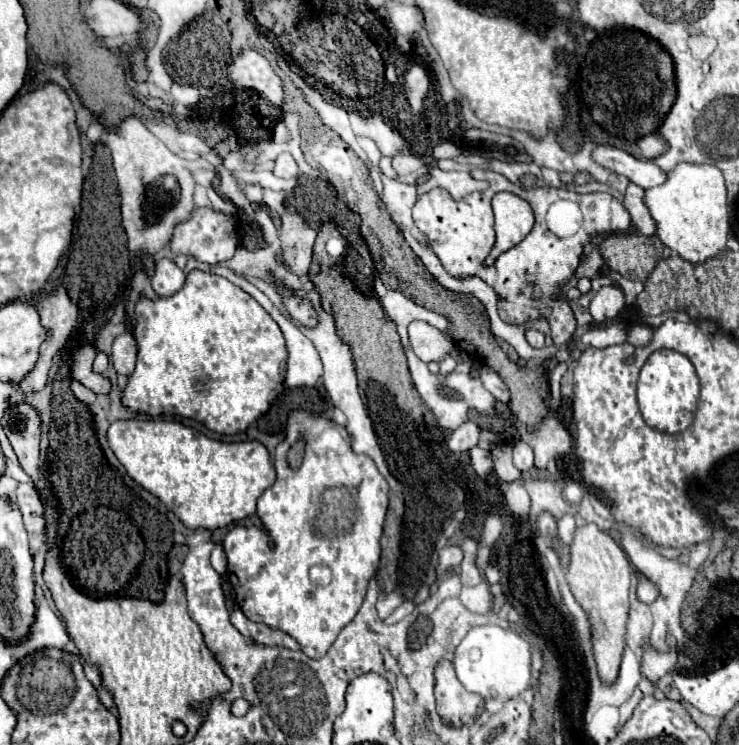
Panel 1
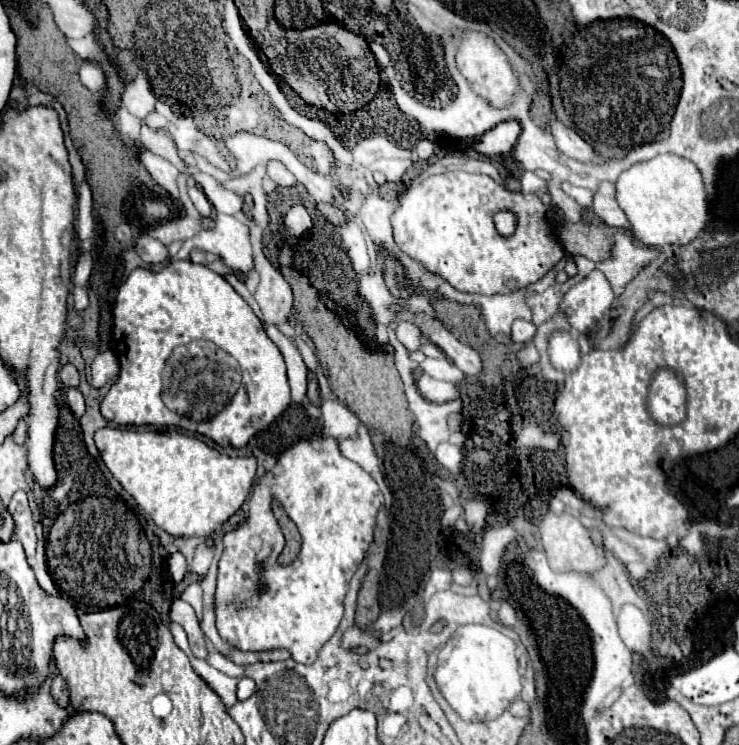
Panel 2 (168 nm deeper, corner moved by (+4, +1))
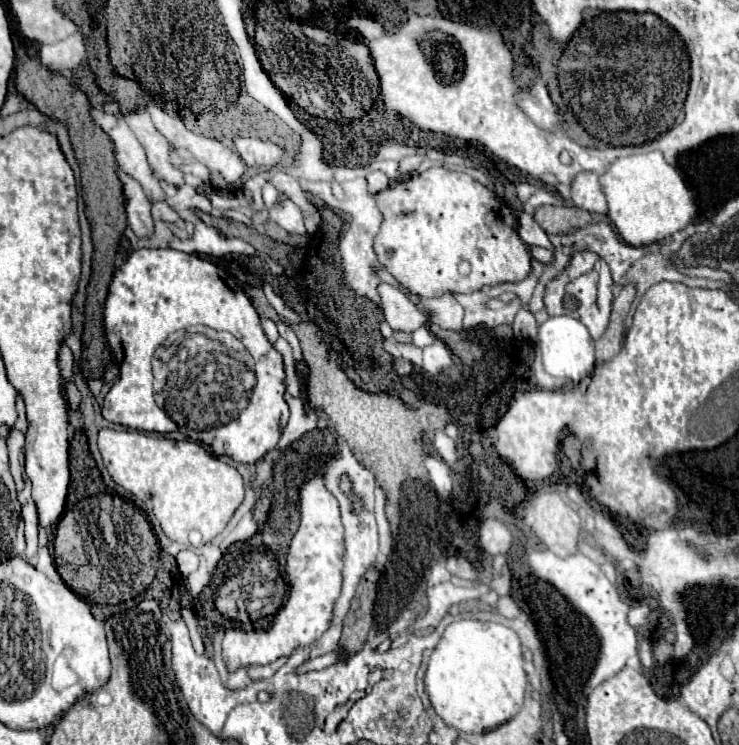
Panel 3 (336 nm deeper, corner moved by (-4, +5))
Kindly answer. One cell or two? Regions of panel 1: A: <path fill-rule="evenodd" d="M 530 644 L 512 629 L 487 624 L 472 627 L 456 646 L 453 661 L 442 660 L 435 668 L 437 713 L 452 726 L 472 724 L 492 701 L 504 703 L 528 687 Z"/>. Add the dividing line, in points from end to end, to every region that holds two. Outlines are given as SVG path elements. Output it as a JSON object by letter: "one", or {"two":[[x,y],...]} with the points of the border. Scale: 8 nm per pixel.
{"A":{"two":[[452,661],[452,668],[456,679],[486,704]]}}

